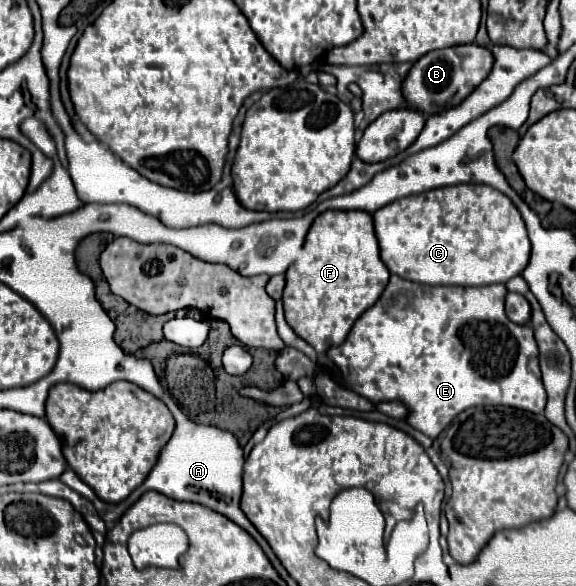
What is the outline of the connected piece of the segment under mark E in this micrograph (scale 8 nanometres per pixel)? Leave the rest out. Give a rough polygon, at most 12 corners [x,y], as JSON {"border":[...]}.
{"border":[[393,274],[327,352],[339,384],[437,438],[473,406],[541,414],[505,284]]}

